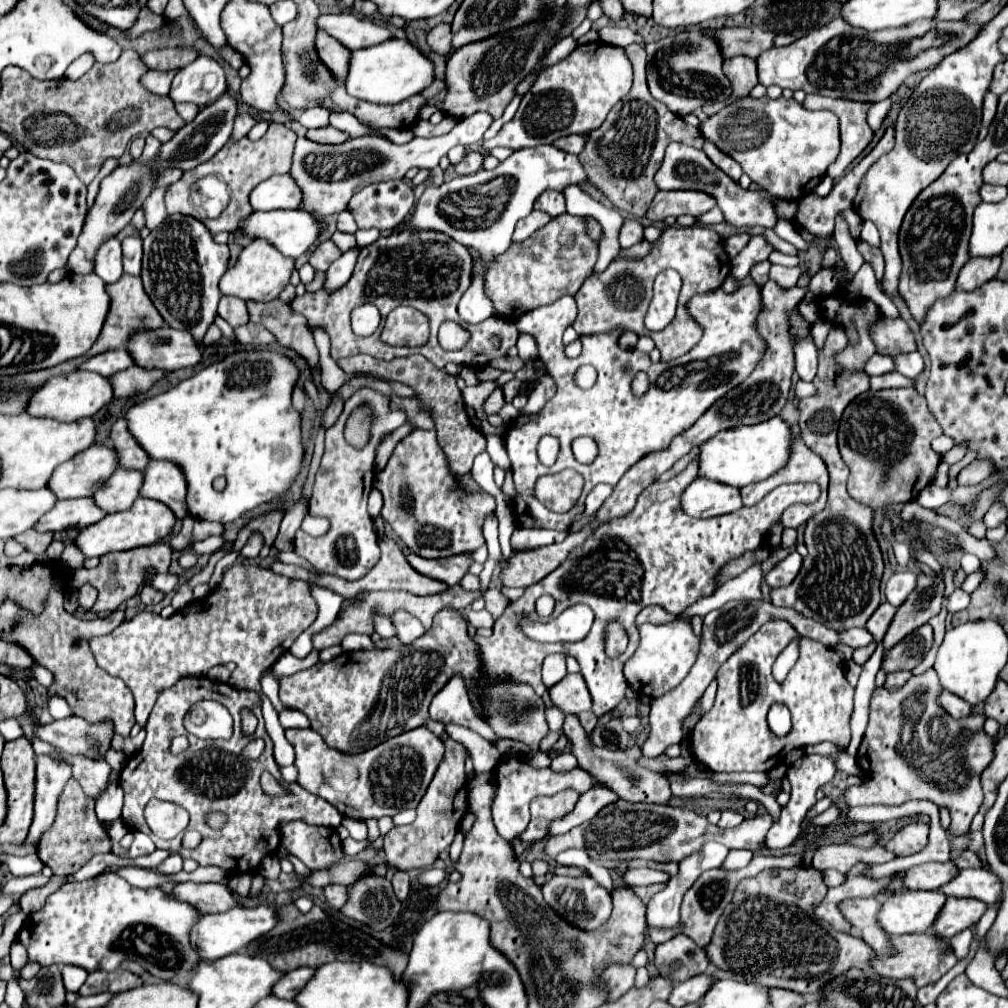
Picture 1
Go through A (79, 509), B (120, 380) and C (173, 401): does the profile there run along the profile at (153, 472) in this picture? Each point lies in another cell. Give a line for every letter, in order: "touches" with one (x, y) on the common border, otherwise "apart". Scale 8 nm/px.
A: apart
B: apart
C: touches (184, 476)

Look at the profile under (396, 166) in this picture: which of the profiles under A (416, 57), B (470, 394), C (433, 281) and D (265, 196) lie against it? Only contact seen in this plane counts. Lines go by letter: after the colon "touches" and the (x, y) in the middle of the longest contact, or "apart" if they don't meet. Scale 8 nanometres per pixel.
A: apart
B: apart
C: apart
D: touches (299, 187)

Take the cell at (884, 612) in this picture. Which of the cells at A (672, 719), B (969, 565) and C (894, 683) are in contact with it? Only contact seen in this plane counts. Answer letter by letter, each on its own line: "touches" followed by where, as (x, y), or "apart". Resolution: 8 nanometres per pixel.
A: touches (869, 632)
B: apart
C: apart

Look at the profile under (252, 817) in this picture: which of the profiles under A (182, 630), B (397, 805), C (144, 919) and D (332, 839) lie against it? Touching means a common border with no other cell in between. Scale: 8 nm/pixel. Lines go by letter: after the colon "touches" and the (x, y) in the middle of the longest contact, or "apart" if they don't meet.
A: touches (262, 718)
B: touches (323, 799)
C: apart
D: touches (304, 822)

